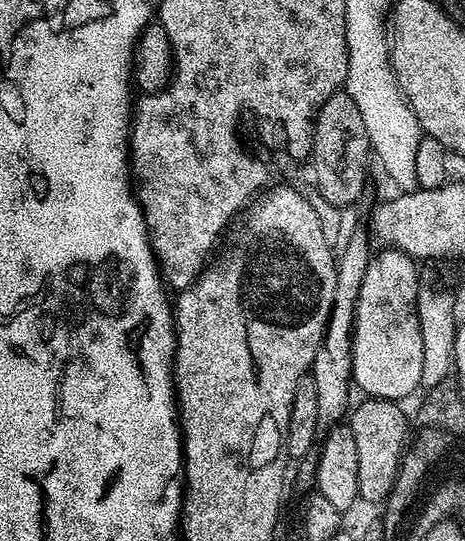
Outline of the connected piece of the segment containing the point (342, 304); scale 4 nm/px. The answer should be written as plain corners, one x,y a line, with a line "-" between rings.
367,229
351,232
342,252
336,258
335,268
336,286
333,287
332,306
329,310
325,334
322,344
313,359
310,375
316,383
316,398
319,399
317,407
317,422
319,429
325,430
339,423
346,414
350,401
350,388
352,392
351,374
351,338
353,336
356,298
359,297
360,282
364,280
364,273
372,255
370,234

